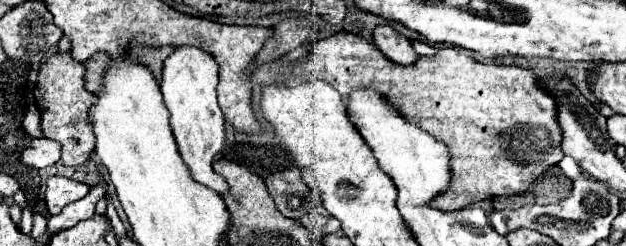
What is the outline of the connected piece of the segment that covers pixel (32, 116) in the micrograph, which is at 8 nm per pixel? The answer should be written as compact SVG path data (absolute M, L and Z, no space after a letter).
M28 110L23 119L23 128L32 138L45 137L41 129L40 114L36 110Z

